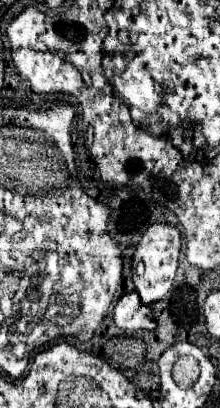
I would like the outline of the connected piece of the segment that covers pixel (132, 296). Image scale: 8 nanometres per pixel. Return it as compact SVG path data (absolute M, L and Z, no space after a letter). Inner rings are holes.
M127 292L119 298L115 312L113 312L113 320L121 330L133 332L133 330L153 330L155 328L155 320L153 320L153 312L149 306L145 306L137 292Z

